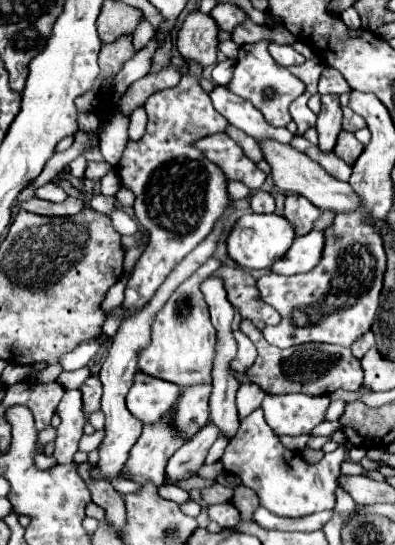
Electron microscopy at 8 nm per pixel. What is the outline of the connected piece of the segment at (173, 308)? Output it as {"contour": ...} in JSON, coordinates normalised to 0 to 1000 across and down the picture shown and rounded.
{"contour":[[[537,472],[471,519],[461,519],[461,527],[451,527],[451,534],[420,552],[410,571],[400,571],[400,585],[390,585],[385,600],[385,629],[370,644],[359,644],[359,659],[349,666],[359,684],[430,699],[451,710],[486,710],[506,703],[537,706],[547,604],[532,589],[527,563],[506,534],[506,516],[522,512],[522,505],[537,505],[552,490],[562,490],[562,479]]]}

